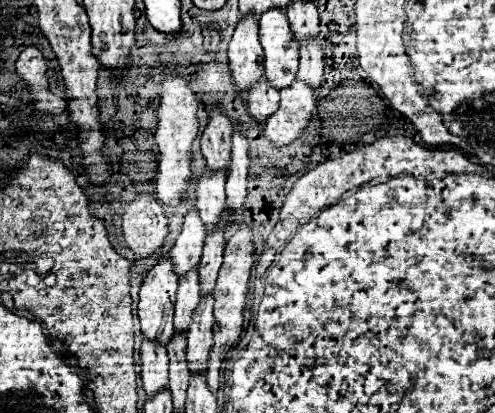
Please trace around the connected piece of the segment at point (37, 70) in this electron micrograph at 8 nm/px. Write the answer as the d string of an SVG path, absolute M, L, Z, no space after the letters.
M29 46L21 52L19 60L17 60L17 74L31 86L33 98L37 98L33 102L35 110L65 110L65 100L57 98L55 94L51 94L47 90L47 76L45 76L45 60L43 54Z

